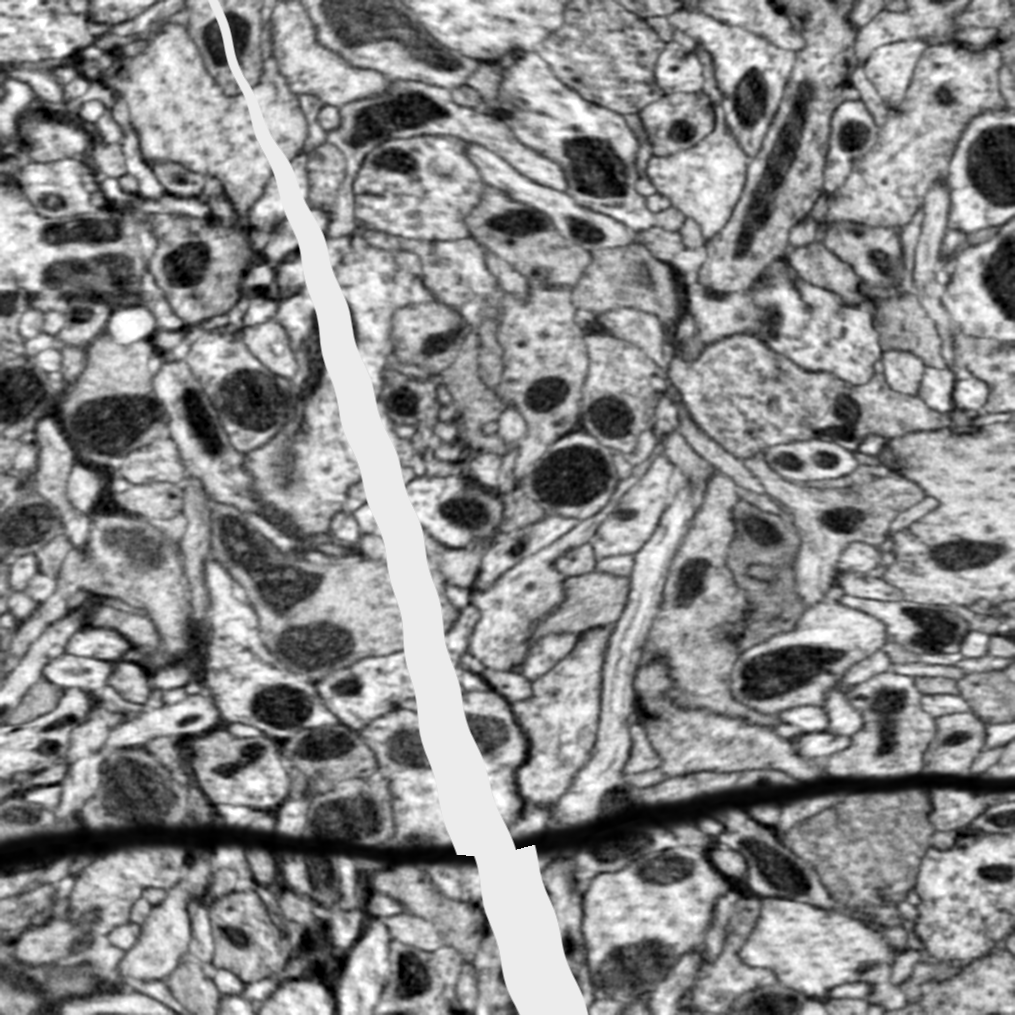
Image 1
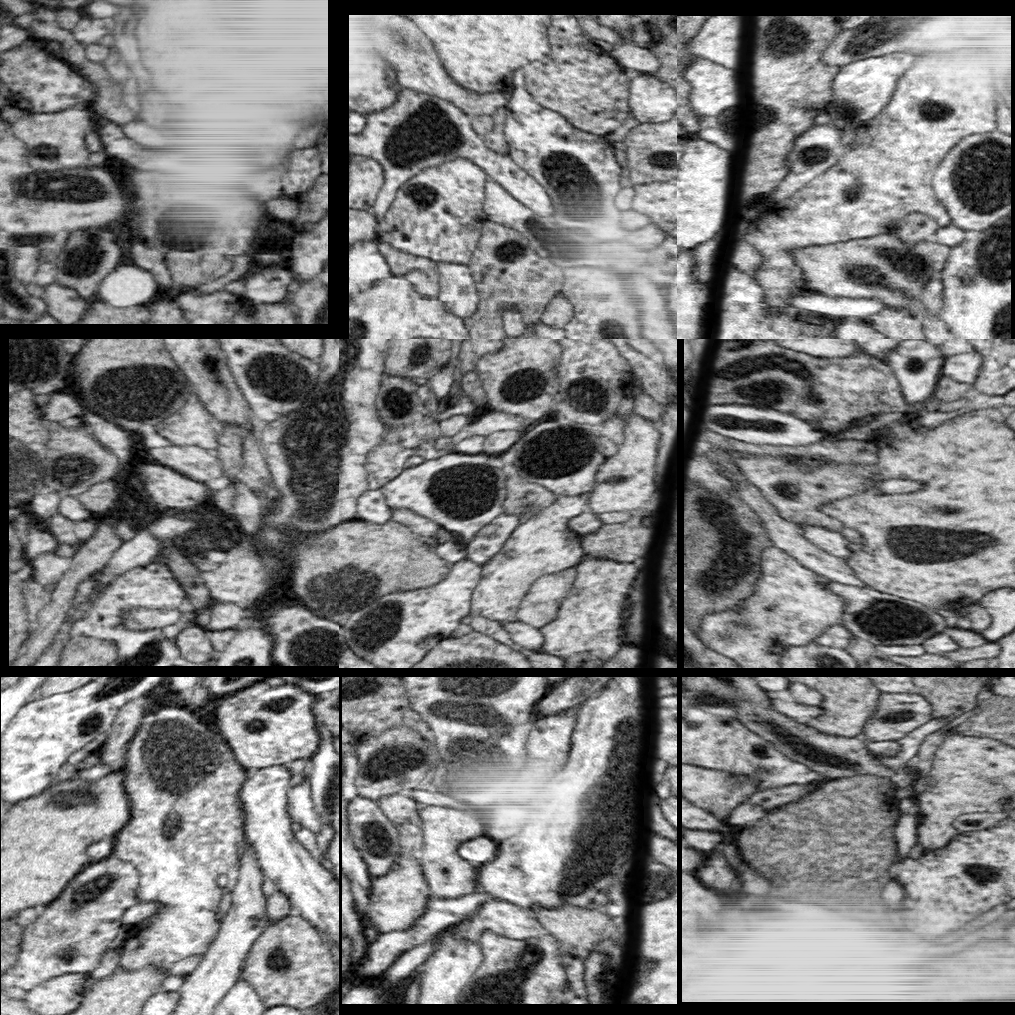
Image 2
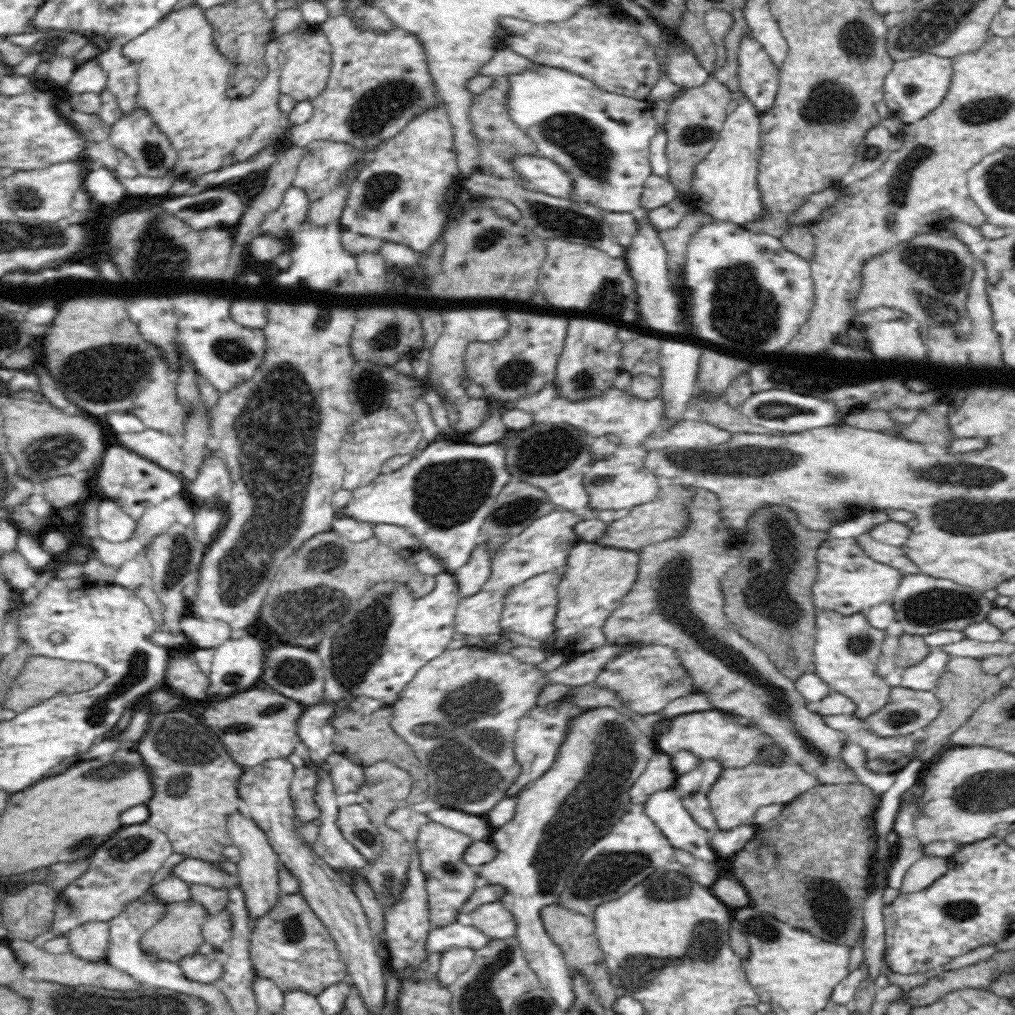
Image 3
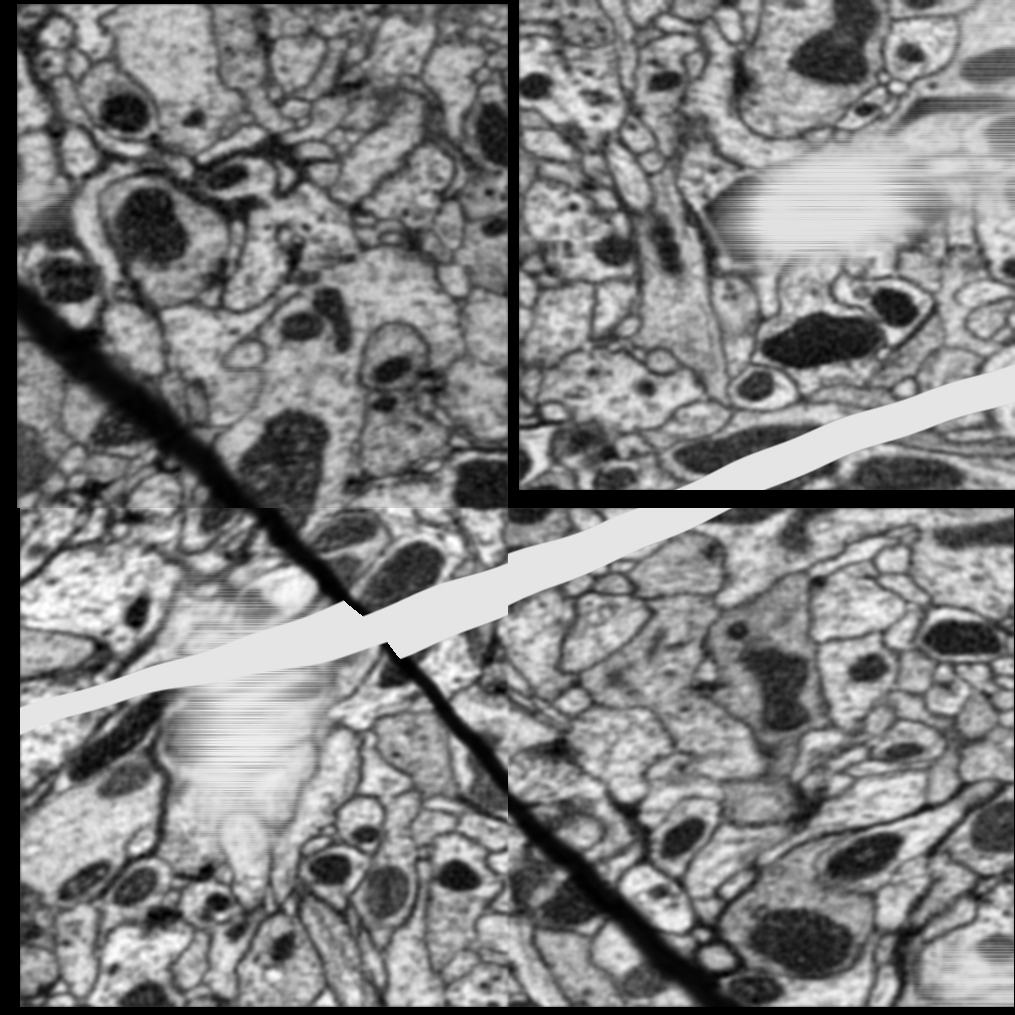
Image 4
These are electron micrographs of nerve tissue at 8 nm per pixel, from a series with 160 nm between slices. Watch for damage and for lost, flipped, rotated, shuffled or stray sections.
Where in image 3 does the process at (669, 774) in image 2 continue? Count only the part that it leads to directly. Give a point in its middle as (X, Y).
(736, 797)

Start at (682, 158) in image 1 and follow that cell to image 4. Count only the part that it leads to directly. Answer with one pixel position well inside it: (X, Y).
(710, 98)

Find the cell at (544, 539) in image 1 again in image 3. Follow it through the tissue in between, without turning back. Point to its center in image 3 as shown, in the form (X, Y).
(473, 576)

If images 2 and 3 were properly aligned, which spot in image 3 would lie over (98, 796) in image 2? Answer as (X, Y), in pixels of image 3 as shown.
(109, 780)

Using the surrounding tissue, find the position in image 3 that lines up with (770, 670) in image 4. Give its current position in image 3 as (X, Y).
(779, 617)

